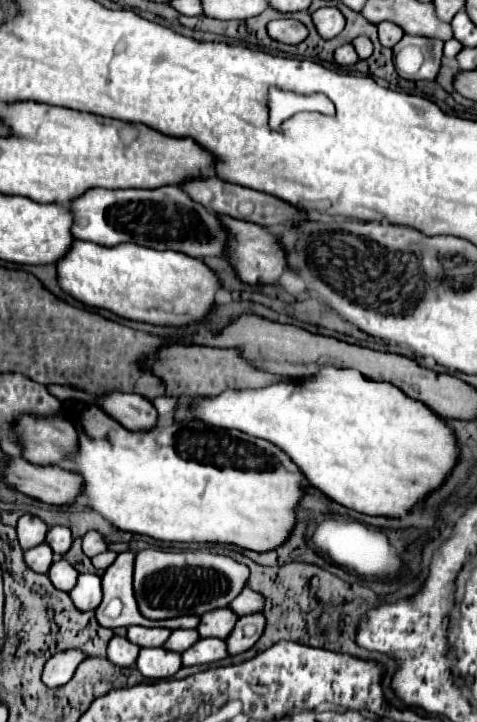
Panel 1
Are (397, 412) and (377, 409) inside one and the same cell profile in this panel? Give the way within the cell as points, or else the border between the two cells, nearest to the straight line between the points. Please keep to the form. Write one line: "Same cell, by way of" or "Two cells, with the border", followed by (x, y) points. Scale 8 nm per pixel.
Same cell, by way of (386, 406)

